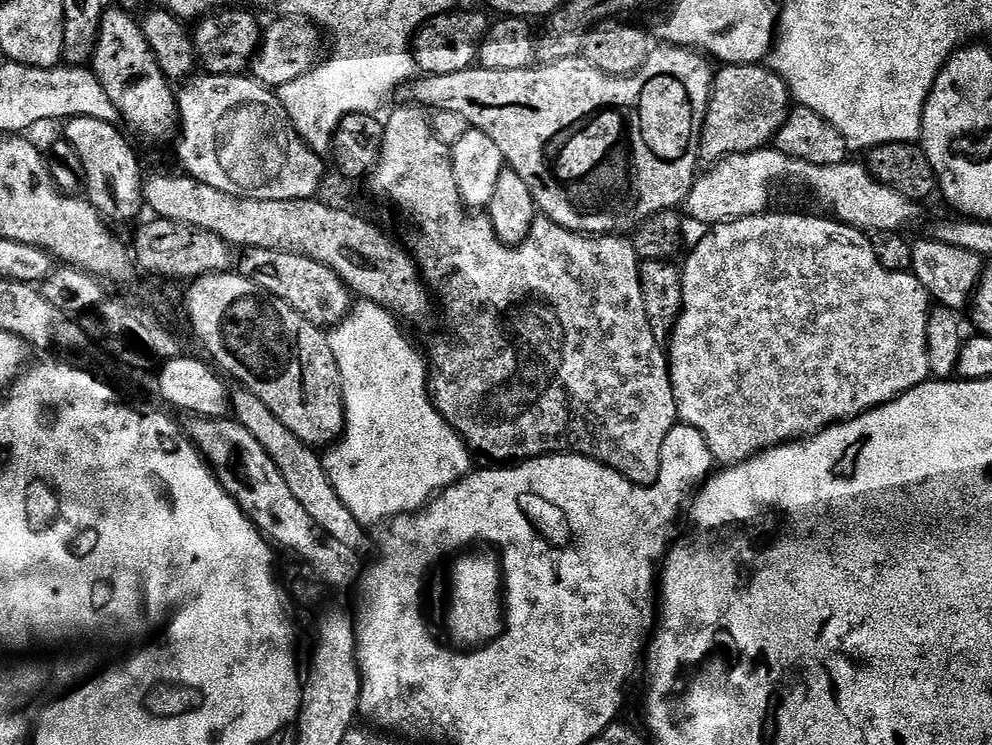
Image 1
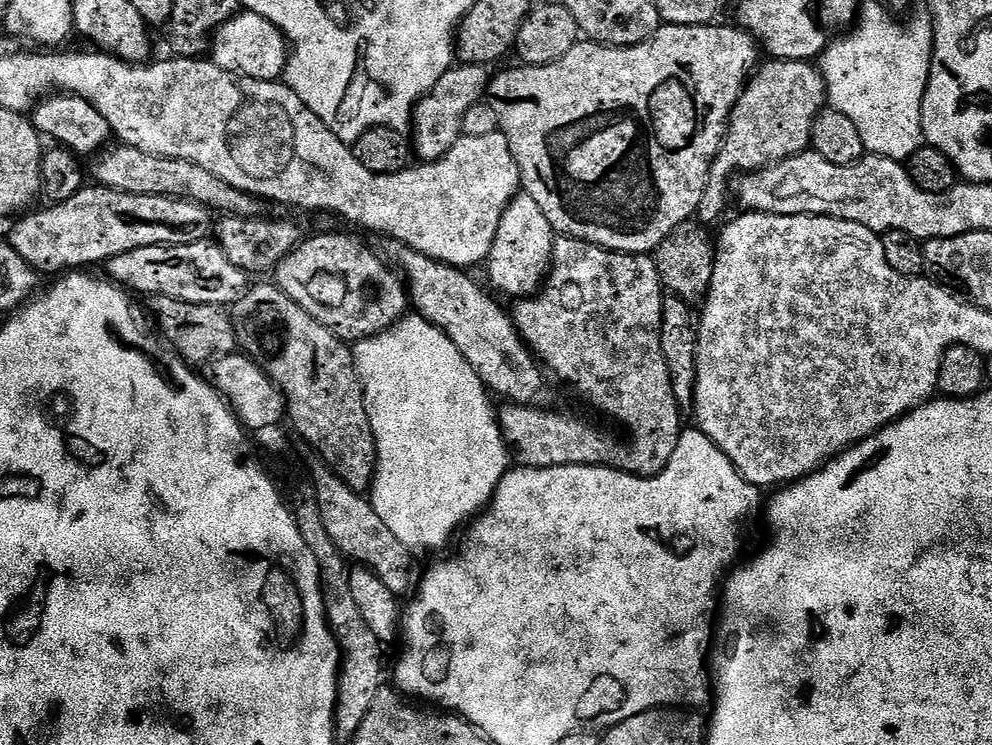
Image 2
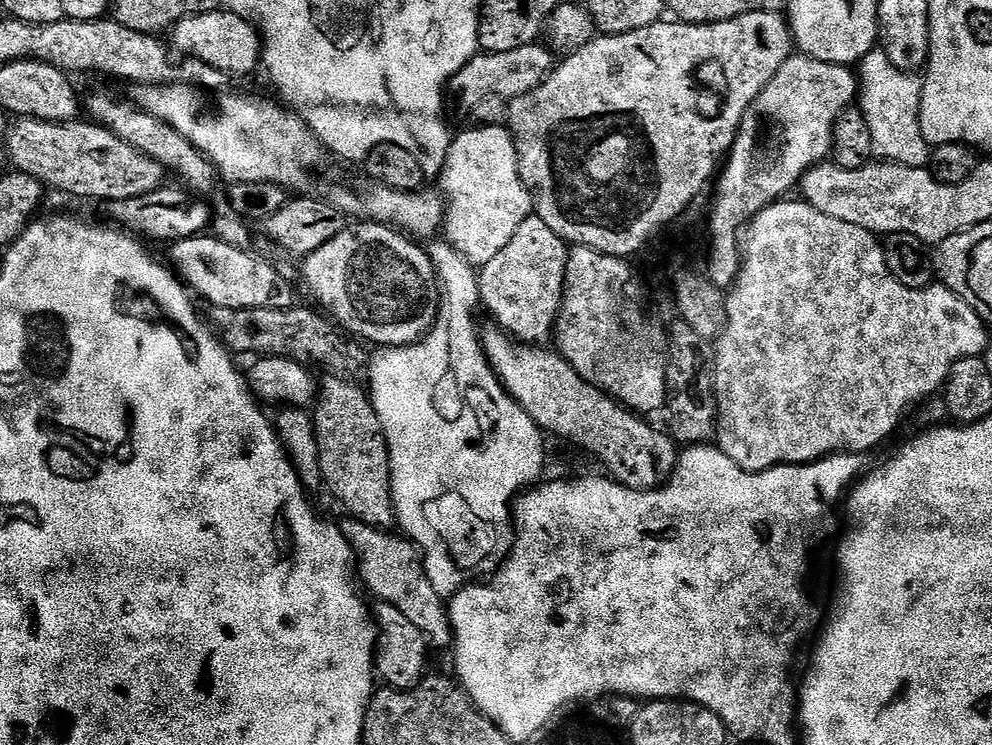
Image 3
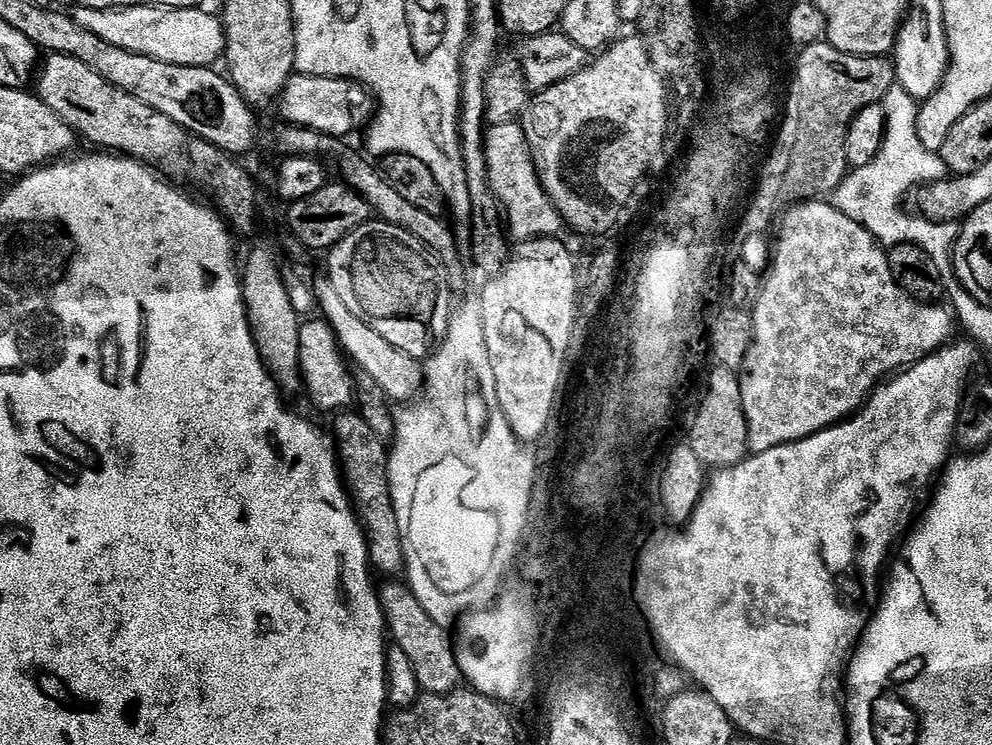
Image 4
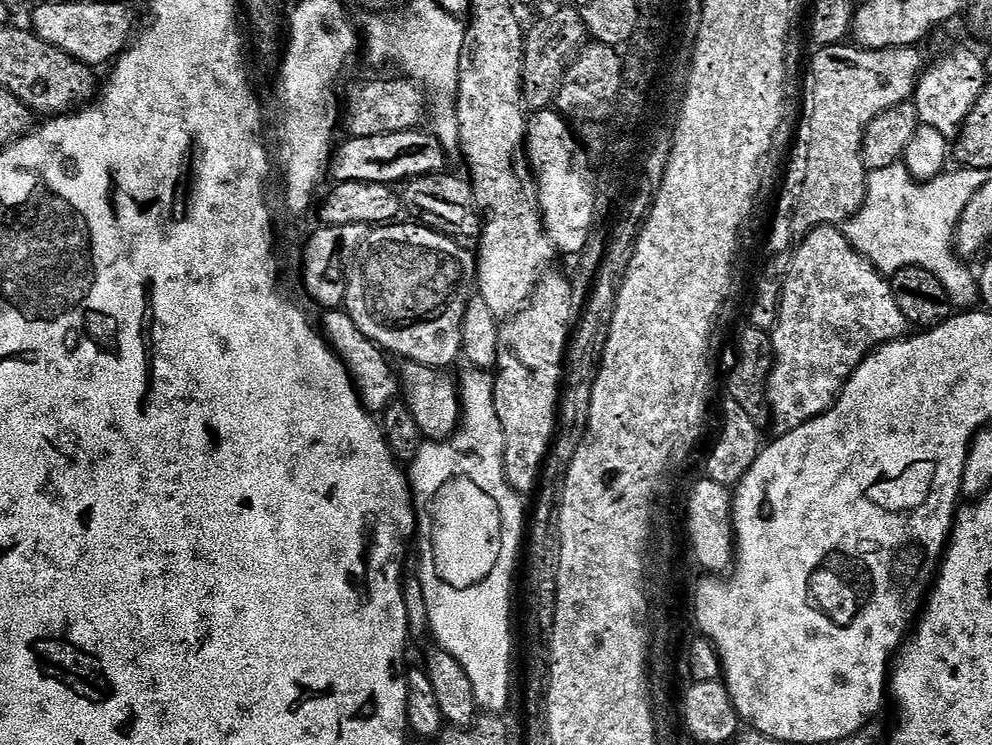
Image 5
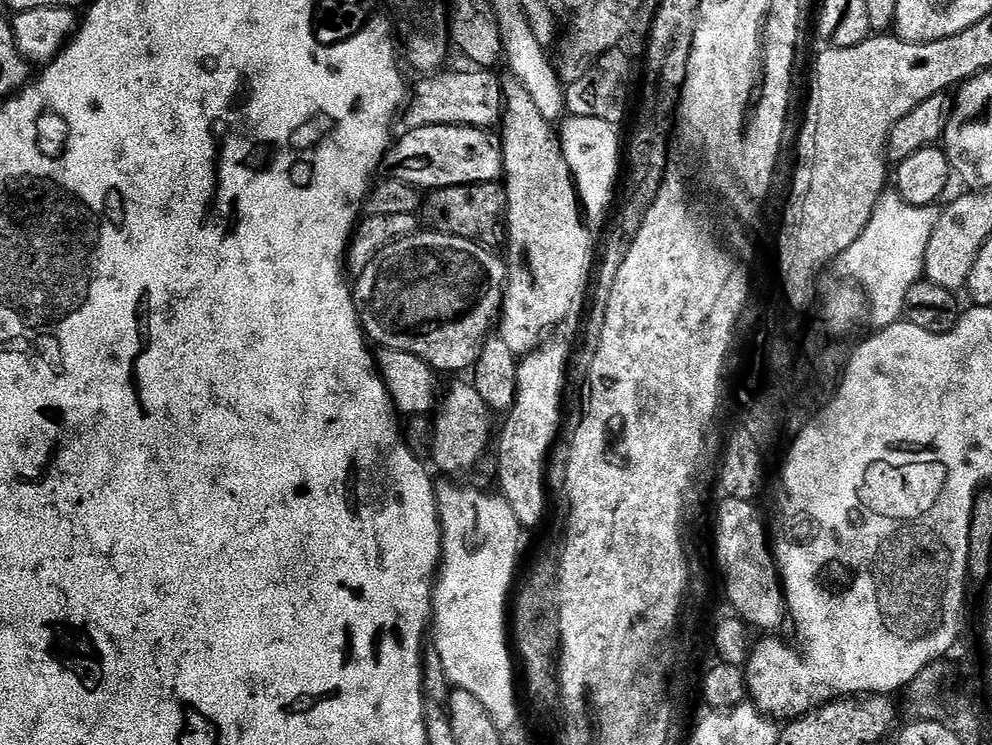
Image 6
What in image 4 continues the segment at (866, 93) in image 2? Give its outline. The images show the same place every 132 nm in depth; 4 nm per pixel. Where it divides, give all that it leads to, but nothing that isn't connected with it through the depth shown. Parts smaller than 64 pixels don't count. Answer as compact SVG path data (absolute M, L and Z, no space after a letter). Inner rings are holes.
M893 90L884 97L886 110L886 134L882 150L865 168L854 168L844 177L840 187L832 193L830 202L846 218L854 218L885 249L899 244L916 244L926 250L938 262L938 266L947 269L950 264L950 249L954 244L954 228L951 223L925 220L904 212L904 195L913 188L937 184L949 175L948 167L942 162L939 152L926 150L922 138L918 138L918 114L920 104L910 94Z

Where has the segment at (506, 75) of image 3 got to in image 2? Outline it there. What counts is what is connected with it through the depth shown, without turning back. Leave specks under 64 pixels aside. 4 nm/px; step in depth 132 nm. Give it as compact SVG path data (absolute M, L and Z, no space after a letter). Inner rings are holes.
M460 64L449 68L446 74L442 74L442 78L438 78L438 82L434 82L434 86L416 103L412 111L410 144L417 161L440 160L459 142L464 130L466 110L481 103L487 93L489 79L490 72L485 65Z

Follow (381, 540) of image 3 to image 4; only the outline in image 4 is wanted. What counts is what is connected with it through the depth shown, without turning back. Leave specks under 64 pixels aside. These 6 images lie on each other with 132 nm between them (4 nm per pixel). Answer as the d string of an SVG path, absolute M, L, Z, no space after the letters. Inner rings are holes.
M388 582L383 589L379 589L378 595L380 598L380 605L384 607L384 618L386 621L387 631L396 641L395 647L400 648L414 666L414 672L418 678L421 689L427 695L441 696L447 692L455 692L461 687L462 684L462 660L456 657L456 652L452 649L452 640L448 637L448 632L431 616L430 613L424 609L424 604L407 588L404 584L396 584L400 582Z

